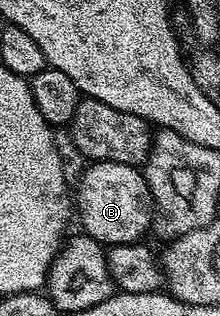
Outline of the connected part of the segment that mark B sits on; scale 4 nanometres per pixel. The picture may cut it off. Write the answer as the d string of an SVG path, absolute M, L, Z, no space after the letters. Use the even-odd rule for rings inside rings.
M118 161L89 162L74 187L74 211L78 219L80 215L83 234L94 237L102 245L141 242L152 225L152 196L148 193L143 170Z

